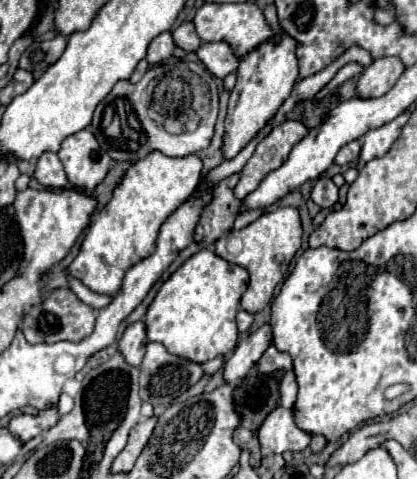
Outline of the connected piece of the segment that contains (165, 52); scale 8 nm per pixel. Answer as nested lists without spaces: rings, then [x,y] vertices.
[[[162,32],[160,36],[156,36],[150,46],[148,46],[148,56],[146,60],[154,66],[154,64],[160,64],[164,60],[168,60],[174,52],[174,40],[172,40],[172,34],[170,32]]]

